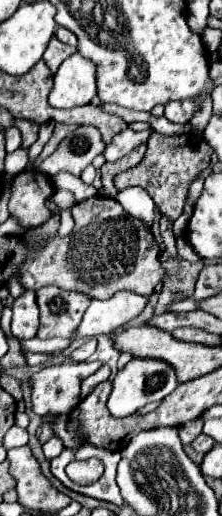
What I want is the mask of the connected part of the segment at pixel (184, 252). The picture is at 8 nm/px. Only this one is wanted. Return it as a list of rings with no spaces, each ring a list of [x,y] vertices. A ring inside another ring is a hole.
[[[185,237],[177,238],[176,246],[178,255],[181,258],[192,263],[197,263],[201,260],[200,257],[195,253],[195,251],[193,251],[193,248],[191,247],[191,245],[189,245],[189,242]]]

